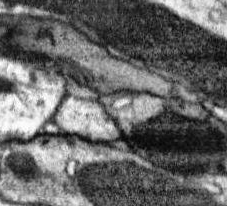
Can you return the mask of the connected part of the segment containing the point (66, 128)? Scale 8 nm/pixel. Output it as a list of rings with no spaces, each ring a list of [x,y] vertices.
[[[64,96],[52,122],[60,128],[60,134],[74,134],[90,142],[120,140],[118,124],[106,116],[106,110],[98,100],[82,100],[76,96]]]

